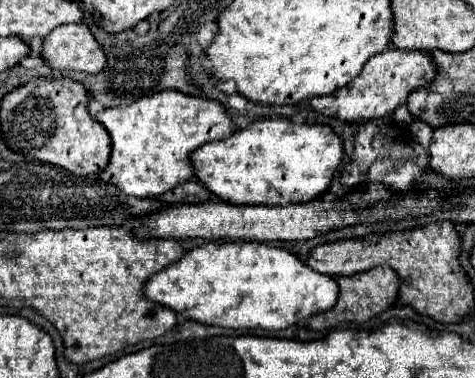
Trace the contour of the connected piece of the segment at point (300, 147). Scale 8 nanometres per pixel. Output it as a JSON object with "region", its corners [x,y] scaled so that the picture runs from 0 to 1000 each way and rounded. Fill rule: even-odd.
{"region":[[[606,312],[539,317],[484,365],[421,386],[404,413],[408,450],[438,503],[497,545],[606,545],[691,508],[720,434],[724,376],[682,328],[619,328]]]}

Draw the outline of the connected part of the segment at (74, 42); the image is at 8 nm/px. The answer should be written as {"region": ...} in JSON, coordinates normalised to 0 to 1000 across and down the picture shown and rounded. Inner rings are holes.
{"region":[[[135,63],[93,101],[88,153],[126,185],[173,185],[206,196],[223,175],[215,116],[181,63]]]}

